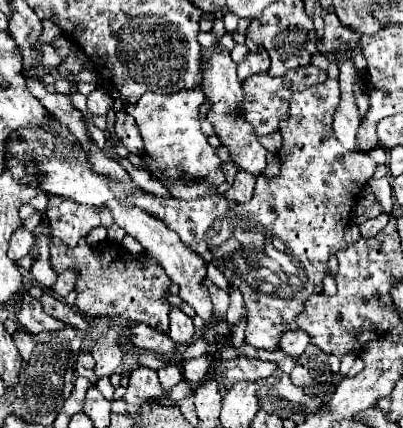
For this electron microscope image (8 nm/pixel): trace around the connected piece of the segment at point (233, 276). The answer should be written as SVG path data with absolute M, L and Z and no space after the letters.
M25 77L25 81L27 89L39 99L39 103L67 125L85 147L93 169L113 181L111 189L117 197L119 193L133 193L123 201L159 217L187 247L197 251L207 263L217 265L227 281L243 293L249 309L245 343L257 349L275 351L281 333L297 329L295 319L303 311L307 297L323 293L323 277L329 257L347 247L343 229L349 223L355 205L351 191L365 185L377 169L377 163L369 155L347 153L333 135L331 123L339 105L337 79L327 79L317 87L291 95L289 115L279 127L283 137L283 147L279 151L281 171L273 179L256 178L254 195L247 205L243 205L243 213L233 213L233 205L225 197L183 201L141 193L127 171L87 137L85 119L71 105L67 95L49 93L37 77Z

